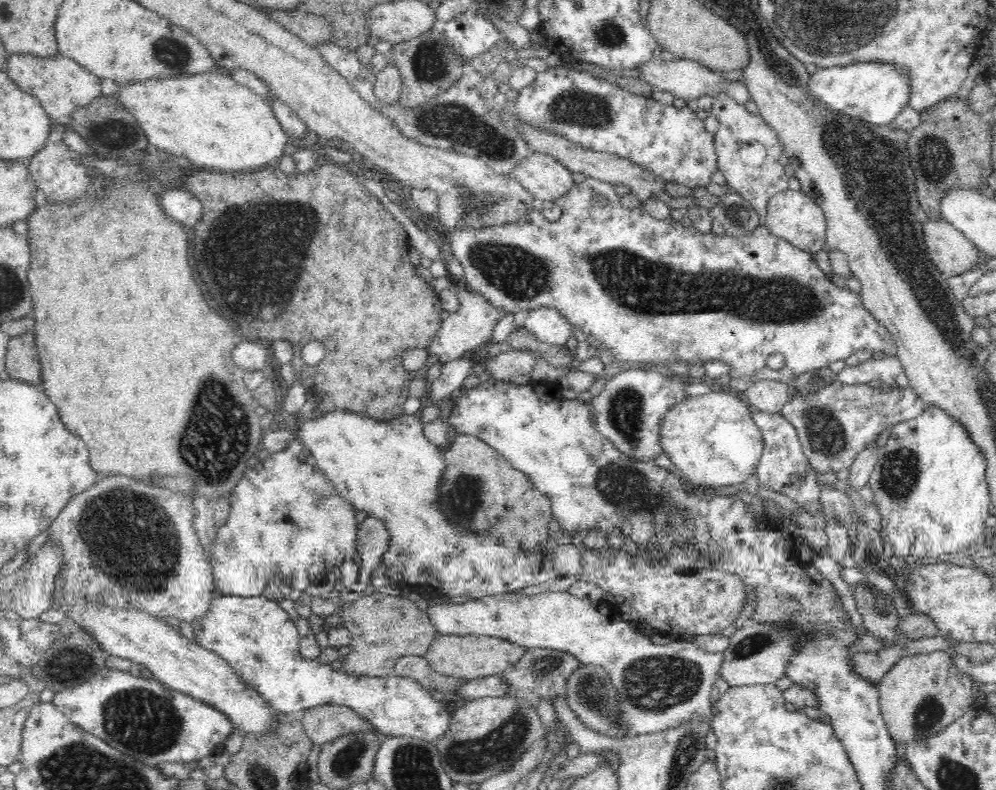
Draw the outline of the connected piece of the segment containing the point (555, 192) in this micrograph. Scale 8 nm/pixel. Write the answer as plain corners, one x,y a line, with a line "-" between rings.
534,151
530,152
512,172
515,180
535,199
551,202
570,191
575,184
572,174
572,171
550,154

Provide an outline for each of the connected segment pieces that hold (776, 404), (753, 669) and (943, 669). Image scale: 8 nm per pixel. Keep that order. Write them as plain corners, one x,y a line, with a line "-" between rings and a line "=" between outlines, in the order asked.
761,380
747,386
746,390
742,393
742,396
753,410
774,414
780,413
784,403
791,397
789,390
789,383
=
749,622
744,627
736,630
731,635
729,648
723,652
725,655
724,663
721,667
720,677
732,686
746,686
756,684
774,684
778,679
786,676
788,666
791,661
800,653
801,647
809,642
810,635
798,627
792,626
791,622
782,622
780,626
775,623
766,622
=
936,650
932,653
905,657
880,680
876,688
880,698
881,714
894,741
906,744
912,739
928,738
975,708
972,694
976,683
957,666
953,658
949,650

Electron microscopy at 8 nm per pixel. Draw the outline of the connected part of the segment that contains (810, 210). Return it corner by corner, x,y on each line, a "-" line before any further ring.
786,190
776,194
768,202
769,216
766,228
775,236
794,246
815,254
826,244
827,221
823,208
802,190

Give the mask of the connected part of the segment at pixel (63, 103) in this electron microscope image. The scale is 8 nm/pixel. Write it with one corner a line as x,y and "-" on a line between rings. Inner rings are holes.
12,53
8,55
4,71
24,92
35,96
49,114
52,124
67,126
70,113
78,107
86,106
94,98
101,96
102,78
92,73
80,62
56,54
40,57
39,54

